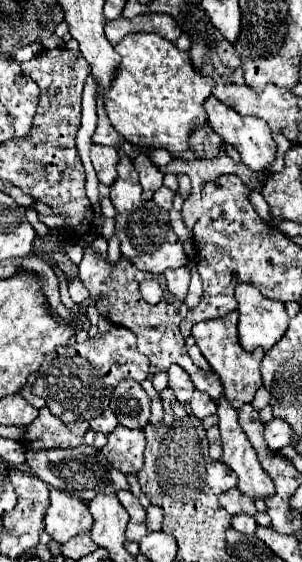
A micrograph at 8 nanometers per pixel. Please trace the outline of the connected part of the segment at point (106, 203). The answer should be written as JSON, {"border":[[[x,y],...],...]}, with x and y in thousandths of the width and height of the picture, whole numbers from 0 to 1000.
{"border":[[[331,327],[331,377],[338,377],[338,384],[351,384],[351,388],[377,388],[384,374],[377,374],[377,367],[371,367],[358,345],[364,345],[358,331]]]}

